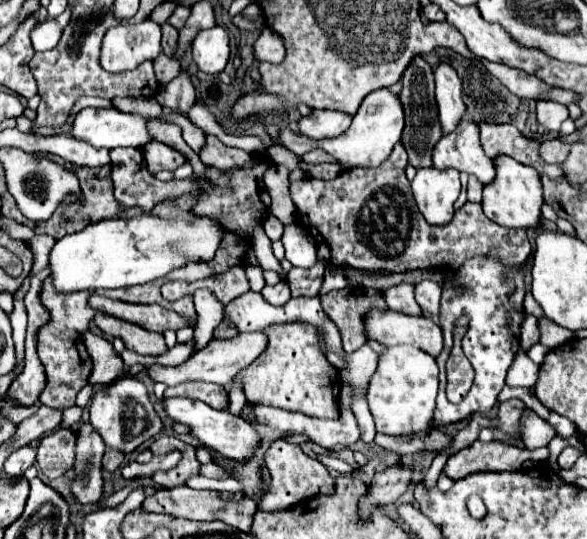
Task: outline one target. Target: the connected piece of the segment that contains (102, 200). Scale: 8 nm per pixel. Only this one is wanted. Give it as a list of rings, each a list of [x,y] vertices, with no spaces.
[[[38,154],[44,158],[50,158],[52,162],[60,162],[60,166],[68,166],[80,180],[80,190],[86,196],[86,210],[84,210],[84,226],[106,220],[106,218],[132,218],[142,216],[144,212],[140,208],[124,210],[114,194],[112,194],[112,166],[96,166],[96,168],[82,168],[70,162],[64,162],[62,158],[56,158],[54,154]]]

